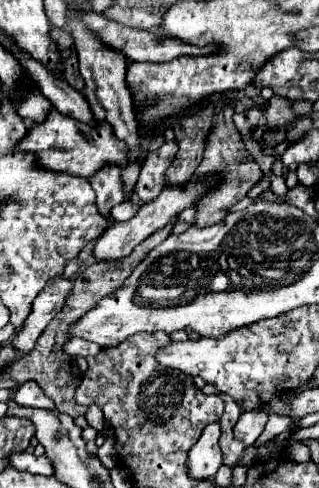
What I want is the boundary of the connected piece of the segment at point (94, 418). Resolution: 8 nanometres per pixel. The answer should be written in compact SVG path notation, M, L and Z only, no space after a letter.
M95 404L89 406L85 418L90 427L93 427L97 431L101 432L104 424L104 416L101 408Z

